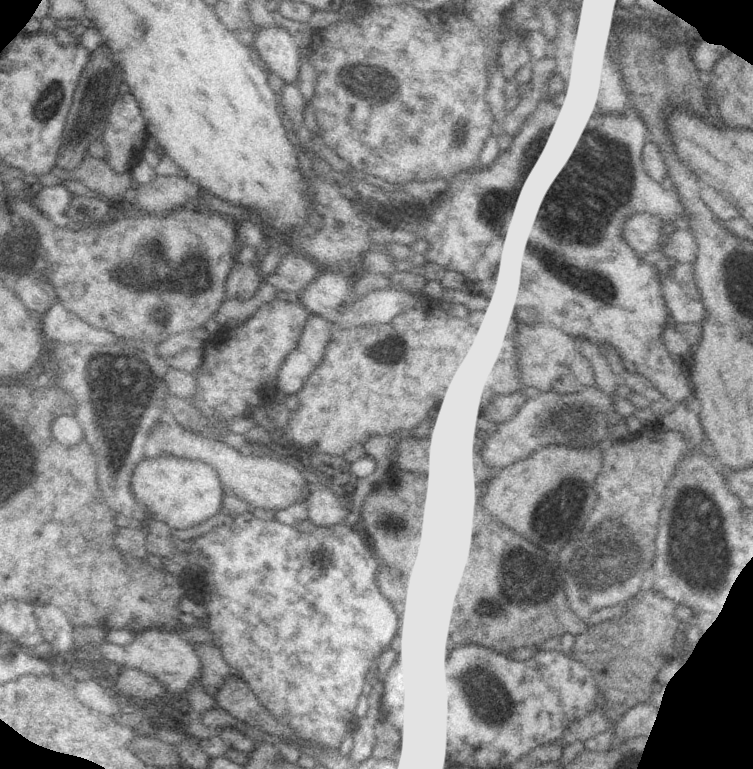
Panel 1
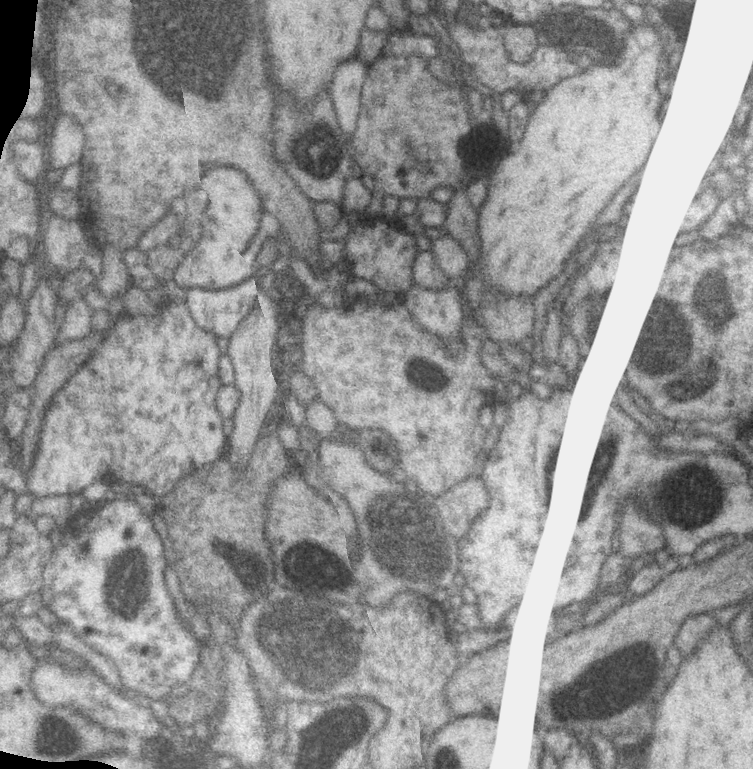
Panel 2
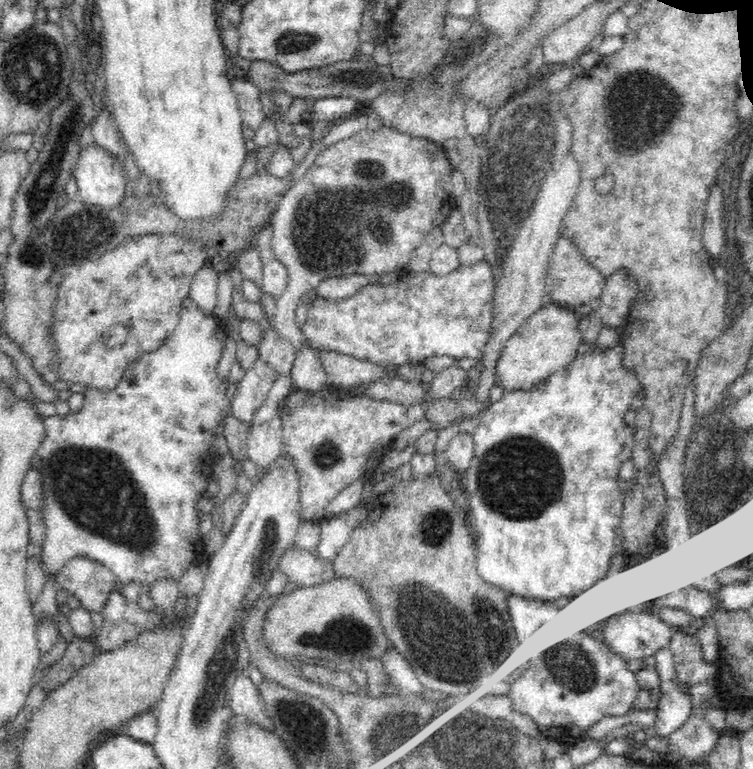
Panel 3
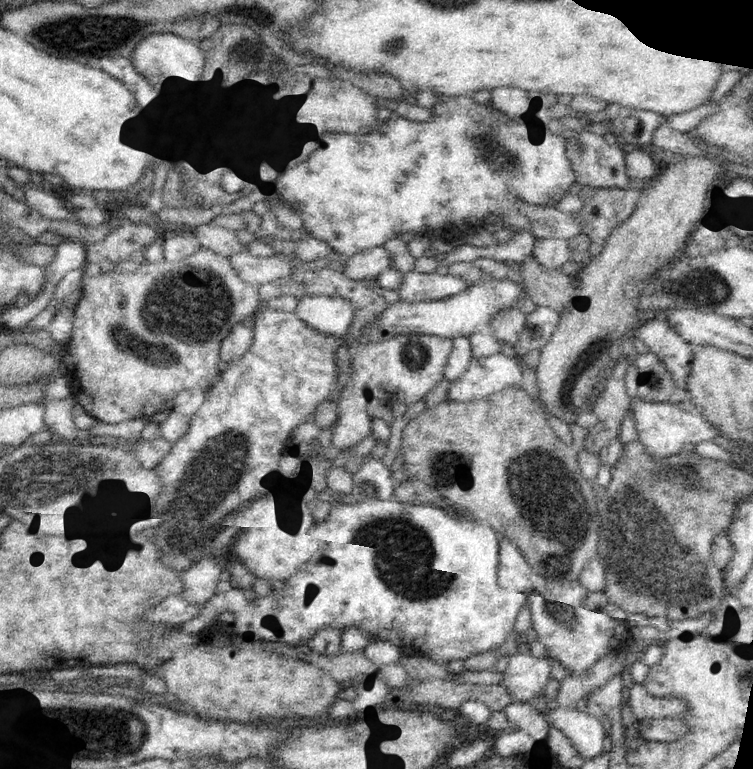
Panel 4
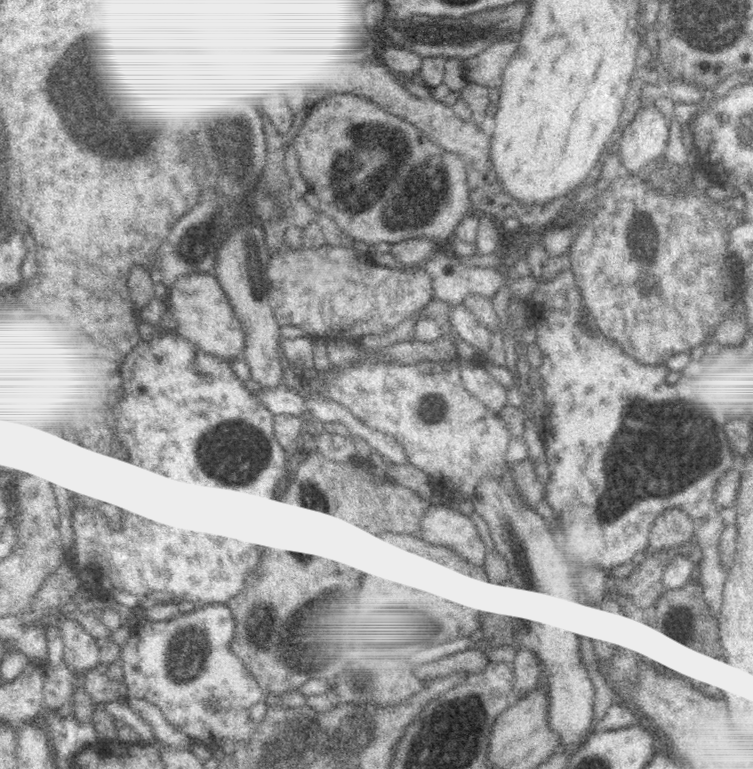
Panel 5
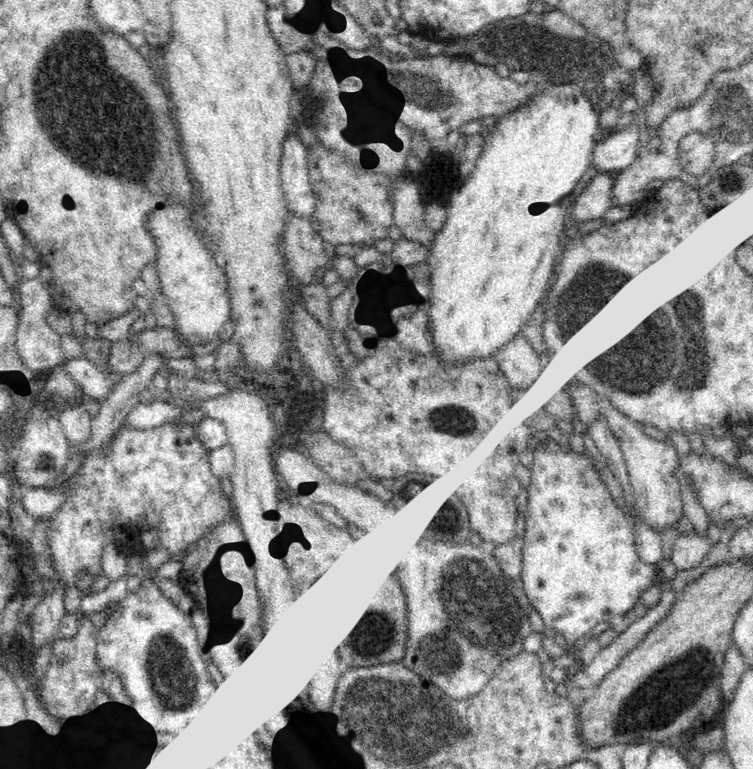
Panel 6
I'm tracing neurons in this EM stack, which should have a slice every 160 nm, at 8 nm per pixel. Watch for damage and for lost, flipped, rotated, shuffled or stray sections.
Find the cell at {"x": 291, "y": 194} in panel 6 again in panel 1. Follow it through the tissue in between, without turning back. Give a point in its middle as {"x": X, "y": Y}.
{"x": 60, "y": 324}

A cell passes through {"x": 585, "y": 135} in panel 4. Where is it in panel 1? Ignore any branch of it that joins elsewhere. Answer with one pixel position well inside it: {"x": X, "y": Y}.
{"x": 643, "y": 232}

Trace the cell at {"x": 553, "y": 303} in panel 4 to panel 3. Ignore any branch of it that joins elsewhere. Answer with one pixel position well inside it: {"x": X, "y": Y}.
{"x": 423, "y": 764}

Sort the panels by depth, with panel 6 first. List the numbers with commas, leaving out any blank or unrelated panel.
6, 2, 1, 5, 3, 4

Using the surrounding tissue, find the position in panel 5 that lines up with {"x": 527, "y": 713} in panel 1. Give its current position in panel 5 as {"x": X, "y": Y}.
{"x": 193, "y": 712}

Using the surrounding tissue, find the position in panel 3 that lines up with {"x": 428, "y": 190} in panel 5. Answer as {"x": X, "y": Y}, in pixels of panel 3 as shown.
{"x": 318, "y": 228}

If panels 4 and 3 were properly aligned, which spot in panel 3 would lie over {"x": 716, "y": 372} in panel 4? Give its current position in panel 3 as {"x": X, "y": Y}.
{"x": 276, "y": 763}

